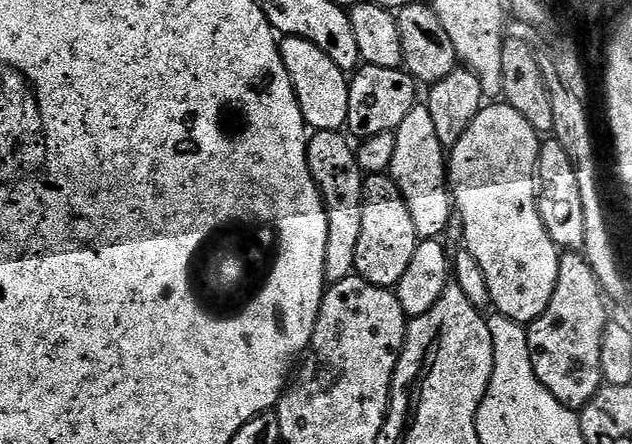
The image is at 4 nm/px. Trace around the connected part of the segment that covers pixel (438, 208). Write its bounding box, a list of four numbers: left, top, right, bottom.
[390,104,453,238]

